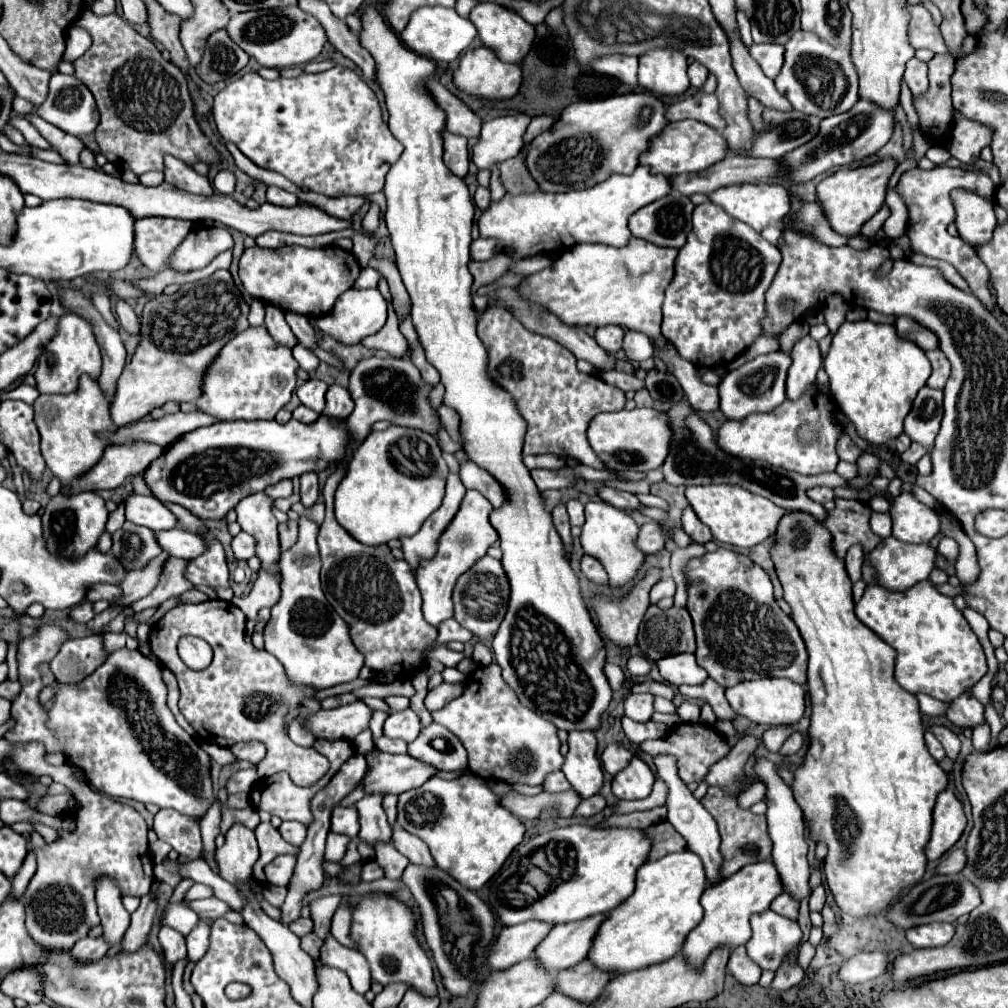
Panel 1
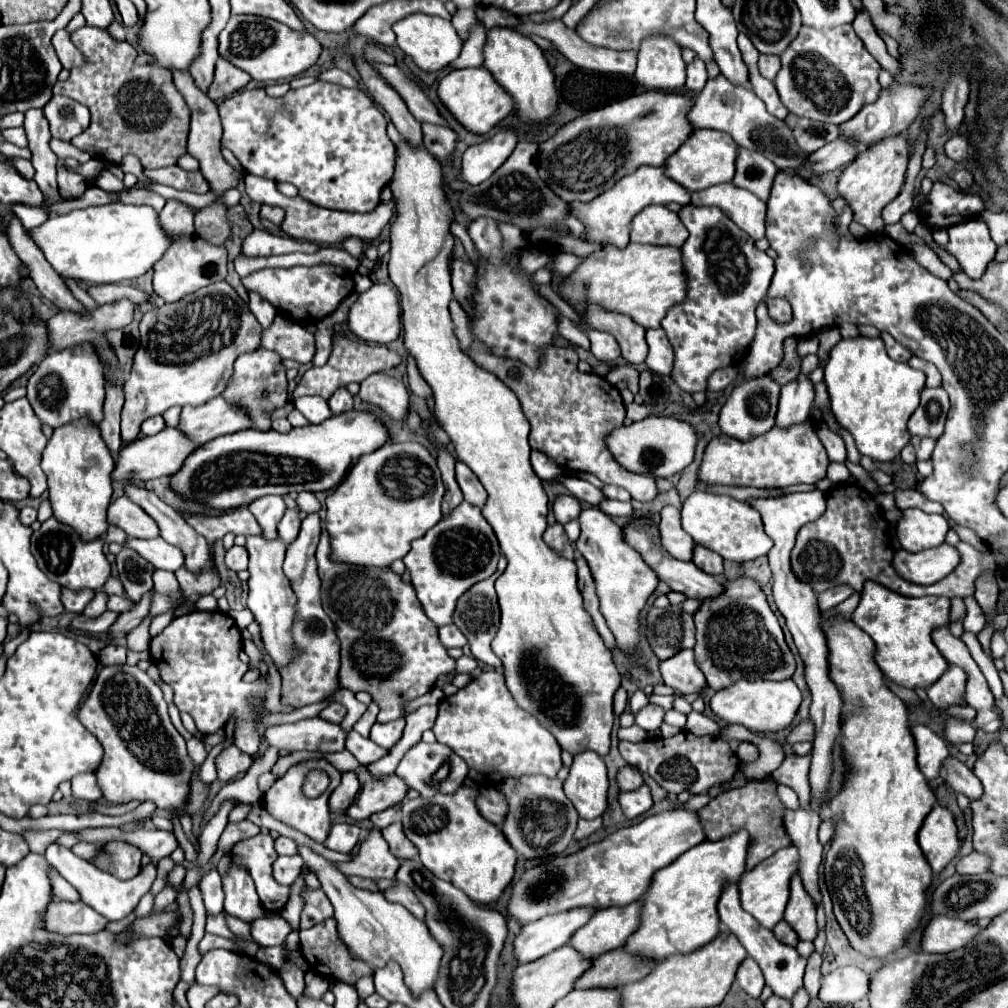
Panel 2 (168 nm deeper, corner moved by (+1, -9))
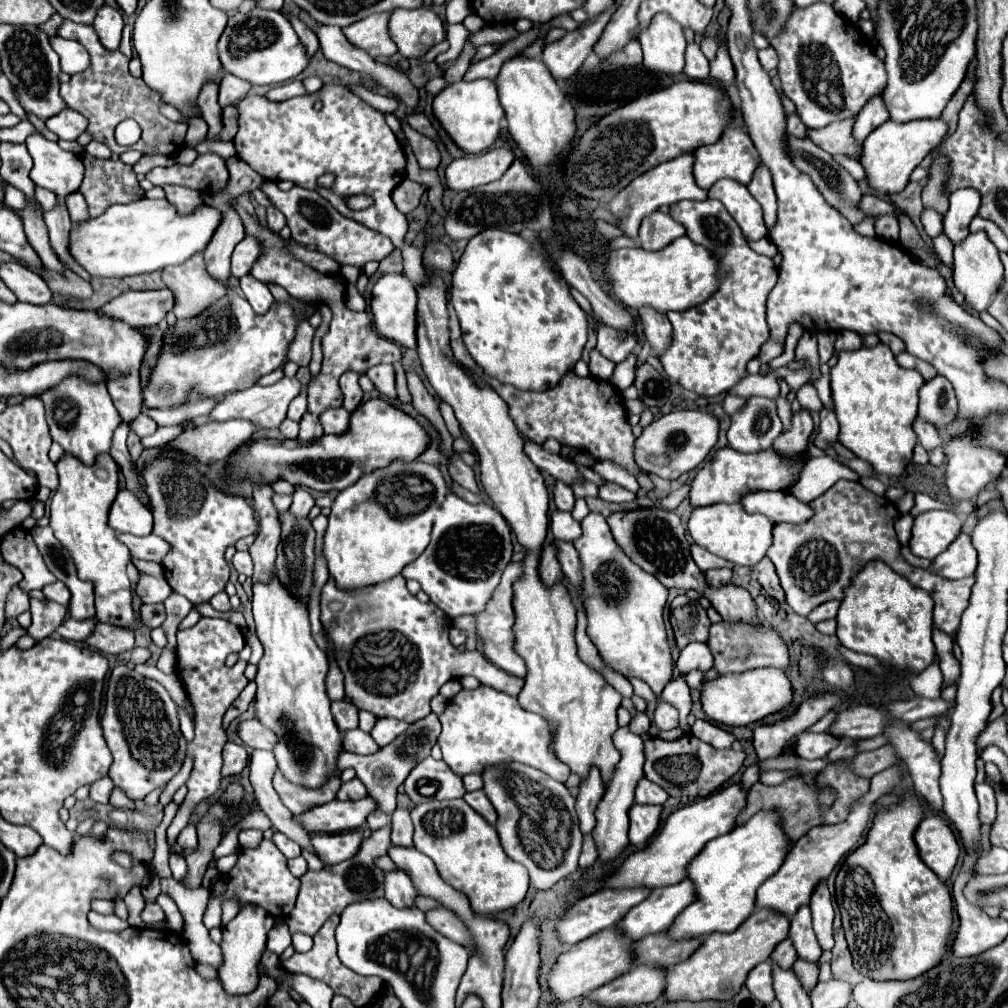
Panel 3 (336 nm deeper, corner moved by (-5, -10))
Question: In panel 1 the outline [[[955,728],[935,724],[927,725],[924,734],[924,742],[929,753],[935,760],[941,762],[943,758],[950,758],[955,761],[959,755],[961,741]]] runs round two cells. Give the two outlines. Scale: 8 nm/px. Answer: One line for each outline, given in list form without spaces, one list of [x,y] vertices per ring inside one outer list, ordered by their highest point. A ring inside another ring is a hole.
[[[937,724],[934,726],[927,725],[926,728],[932,731],[935,738],[939,740],[946,752],[946,756],[950,758],[950,760],[955,761],[961,748],[961,741],[959,740],[960,738],[958,738],[957,730],[955,730],[955,728],[949,728],[948,726],[937,726]]]
[[[926,728],[925,734],[924,734],[924,742],[927,745],[927,748],[929,750],[929,753],[935,760],[938,762],[941,762],[943,758],[946,758],[946,752],[943,749],[943,746],[935,738],[935,735],[932,733],[932,731],[929,731],[929,729]]]

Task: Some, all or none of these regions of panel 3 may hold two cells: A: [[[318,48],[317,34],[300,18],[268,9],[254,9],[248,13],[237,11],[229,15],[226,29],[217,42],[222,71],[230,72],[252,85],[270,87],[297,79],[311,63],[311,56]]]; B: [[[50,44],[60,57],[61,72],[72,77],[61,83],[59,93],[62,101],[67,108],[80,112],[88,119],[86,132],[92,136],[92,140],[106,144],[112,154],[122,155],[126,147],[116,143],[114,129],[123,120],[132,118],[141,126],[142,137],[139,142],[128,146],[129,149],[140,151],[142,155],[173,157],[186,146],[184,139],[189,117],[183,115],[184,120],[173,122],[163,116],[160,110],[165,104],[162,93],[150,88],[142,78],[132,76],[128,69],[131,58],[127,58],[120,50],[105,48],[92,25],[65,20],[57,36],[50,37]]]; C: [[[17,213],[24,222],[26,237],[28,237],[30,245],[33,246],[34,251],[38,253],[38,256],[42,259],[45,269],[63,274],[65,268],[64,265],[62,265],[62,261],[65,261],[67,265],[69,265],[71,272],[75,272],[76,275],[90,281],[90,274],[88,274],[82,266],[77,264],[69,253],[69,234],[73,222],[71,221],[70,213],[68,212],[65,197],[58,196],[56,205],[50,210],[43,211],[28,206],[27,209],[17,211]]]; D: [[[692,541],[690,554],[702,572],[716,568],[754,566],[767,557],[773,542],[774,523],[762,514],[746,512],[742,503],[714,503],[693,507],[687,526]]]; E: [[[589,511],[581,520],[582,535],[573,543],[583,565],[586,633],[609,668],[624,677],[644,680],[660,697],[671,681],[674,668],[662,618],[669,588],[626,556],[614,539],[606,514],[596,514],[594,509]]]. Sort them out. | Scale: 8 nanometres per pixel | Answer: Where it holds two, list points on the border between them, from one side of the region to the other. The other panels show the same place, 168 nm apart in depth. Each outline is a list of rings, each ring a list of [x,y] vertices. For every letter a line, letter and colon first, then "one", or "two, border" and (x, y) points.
A: two, border (285, 15), (284, 17), (310, 57)
B: two, border (57, 36), (75, 39), (89, 55), (89, 66), (71, 76)
C: two, border (43, 211), (42, 219), (48, 232), (48, 241), (61, 261)
D: two, border (692, 542), (698, 543), (711, 553), (726, 559), (732, 565)
E: one

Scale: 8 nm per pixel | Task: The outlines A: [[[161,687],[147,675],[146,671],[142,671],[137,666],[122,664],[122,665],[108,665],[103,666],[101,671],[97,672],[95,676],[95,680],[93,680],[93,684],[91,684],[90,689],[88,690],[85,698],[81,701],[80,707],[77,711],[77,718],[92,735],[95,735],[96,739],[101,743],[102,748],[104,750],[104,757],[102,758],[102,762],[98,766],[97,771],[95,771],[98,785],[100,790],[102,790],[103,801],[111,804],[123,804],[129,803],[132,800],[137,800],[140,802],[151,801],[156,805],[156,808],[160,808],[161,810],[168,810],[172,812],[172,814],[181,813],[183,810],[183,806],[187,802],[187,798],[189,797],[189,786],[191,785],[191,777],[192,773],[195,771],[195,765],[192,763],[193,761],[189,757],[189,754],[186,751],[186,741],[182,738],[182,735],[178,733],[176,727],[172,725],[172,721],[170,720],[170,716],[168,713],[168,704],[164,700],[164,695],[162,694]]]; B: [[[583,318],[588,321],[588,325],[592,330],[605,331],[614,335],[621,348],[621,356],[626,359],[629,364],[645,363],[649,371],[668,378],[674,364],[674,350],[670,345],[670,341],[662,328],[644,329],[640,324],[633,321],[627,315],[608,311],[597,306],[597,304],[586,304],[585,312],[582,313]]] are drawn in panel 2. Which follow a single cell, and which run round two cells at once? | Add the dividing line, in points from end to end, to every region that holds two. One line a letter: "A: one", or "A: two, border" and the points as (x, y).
A: one
B: two, border (647, 330), (644, 333), (645, 343), (648, 348), (645, 362)

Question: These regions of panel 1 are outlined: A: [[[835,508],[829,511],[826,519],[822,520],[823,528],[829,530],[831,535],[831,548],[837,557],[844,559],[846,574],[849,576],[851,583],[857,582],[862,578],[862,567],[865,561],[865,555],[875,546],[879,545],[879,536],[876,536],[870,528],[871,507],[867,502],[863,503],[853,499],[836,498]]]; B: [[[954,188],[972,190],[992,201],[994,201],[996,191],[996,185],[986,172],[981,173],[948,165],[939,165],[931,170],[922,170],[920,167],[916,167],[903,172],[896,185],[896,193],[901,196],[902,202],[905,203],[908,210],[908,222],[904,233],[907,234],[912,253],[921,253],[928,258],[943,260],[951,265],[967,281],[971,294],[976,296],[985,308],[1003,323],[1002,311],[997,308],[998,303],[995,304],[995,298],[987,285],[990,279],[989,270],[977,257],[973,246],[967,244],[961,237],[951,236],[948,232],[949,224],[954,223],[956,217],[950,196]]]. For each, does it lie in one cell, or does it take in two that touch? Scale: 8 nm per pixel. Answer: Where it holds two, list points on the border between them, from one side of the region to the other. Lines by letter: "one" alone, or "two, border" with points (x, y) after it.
A: two, border (864, 555), (861, 546), (854, 544), (846, 551), (844, 558)
B: one

